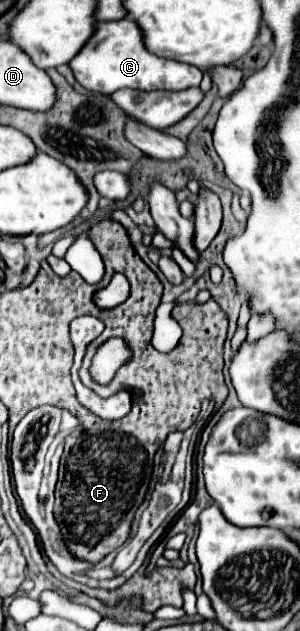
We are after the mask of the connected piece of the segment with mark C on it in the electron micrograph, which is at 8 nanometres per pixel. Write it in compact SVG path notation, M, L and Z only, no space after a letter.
M121 18L117 22L97 22L93 38L85 42L83 50L75 54L69 62L75 80L89 92L101 92L111 96L115 90L133 88L133 90L185 90L199 86L203 74L197 66L183 62L173 62L149 54L143 46L143 36L139 26L131 18Z

